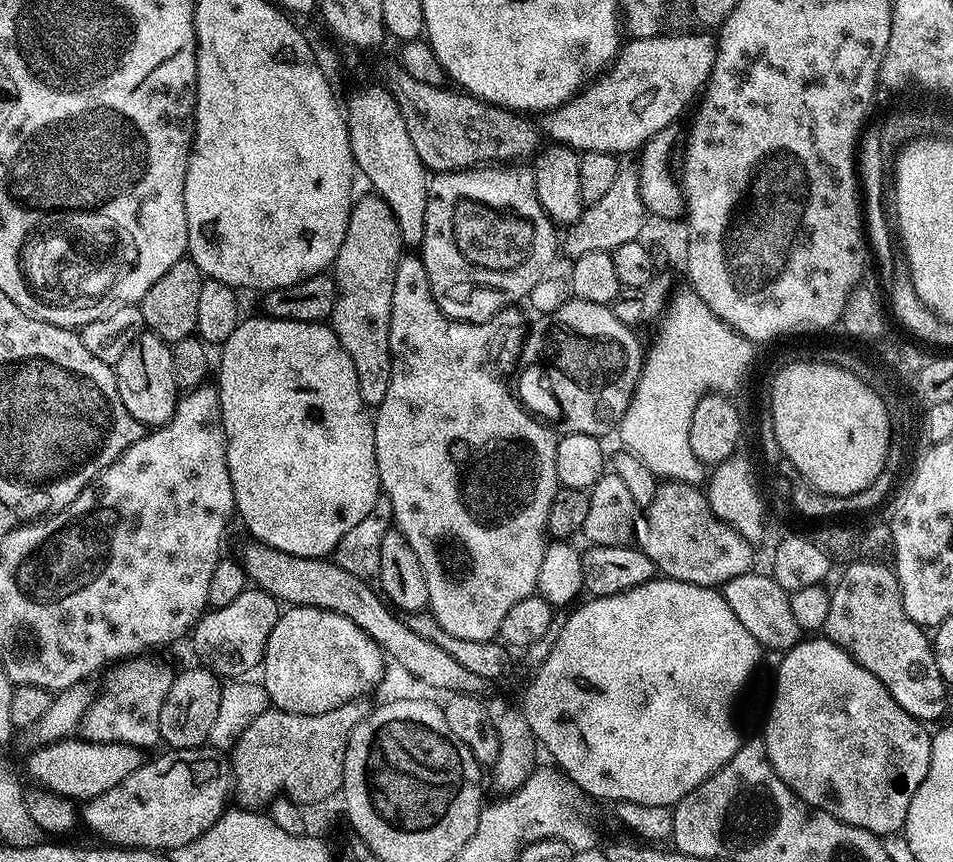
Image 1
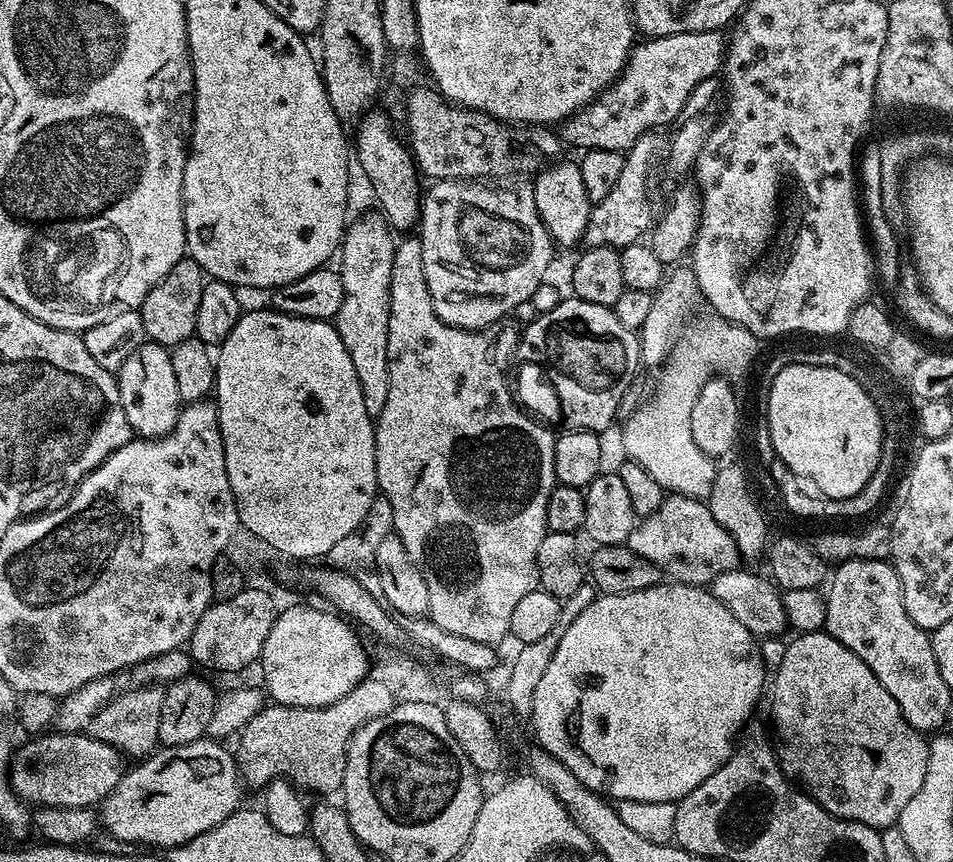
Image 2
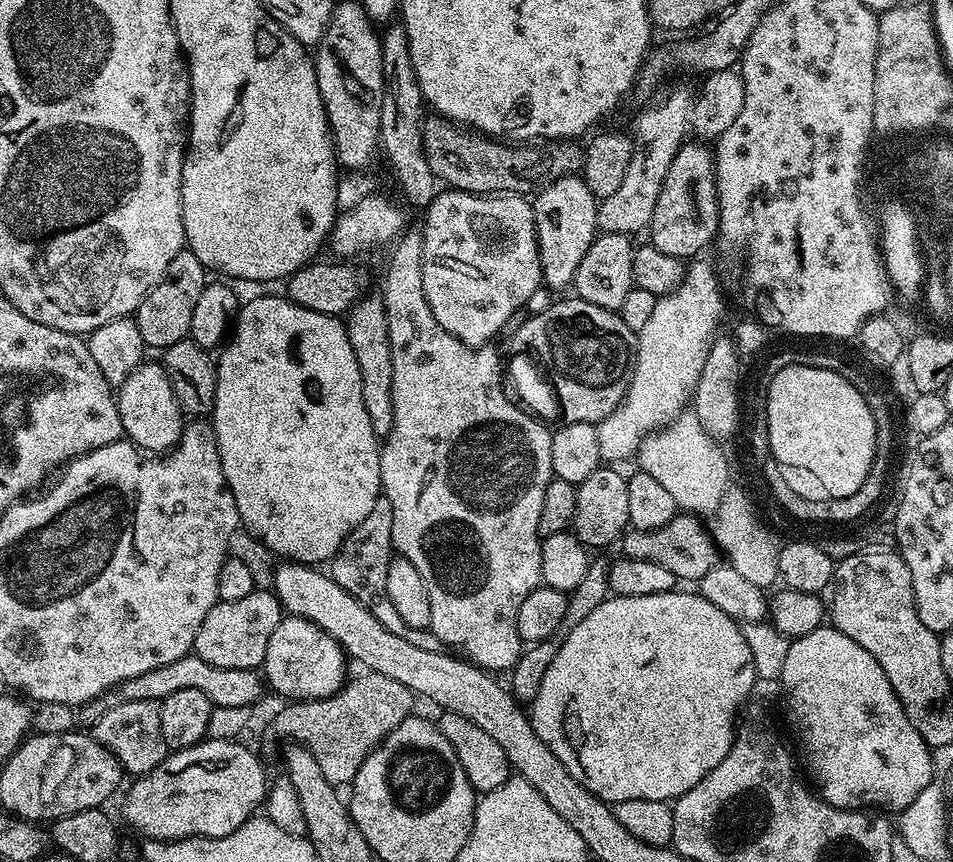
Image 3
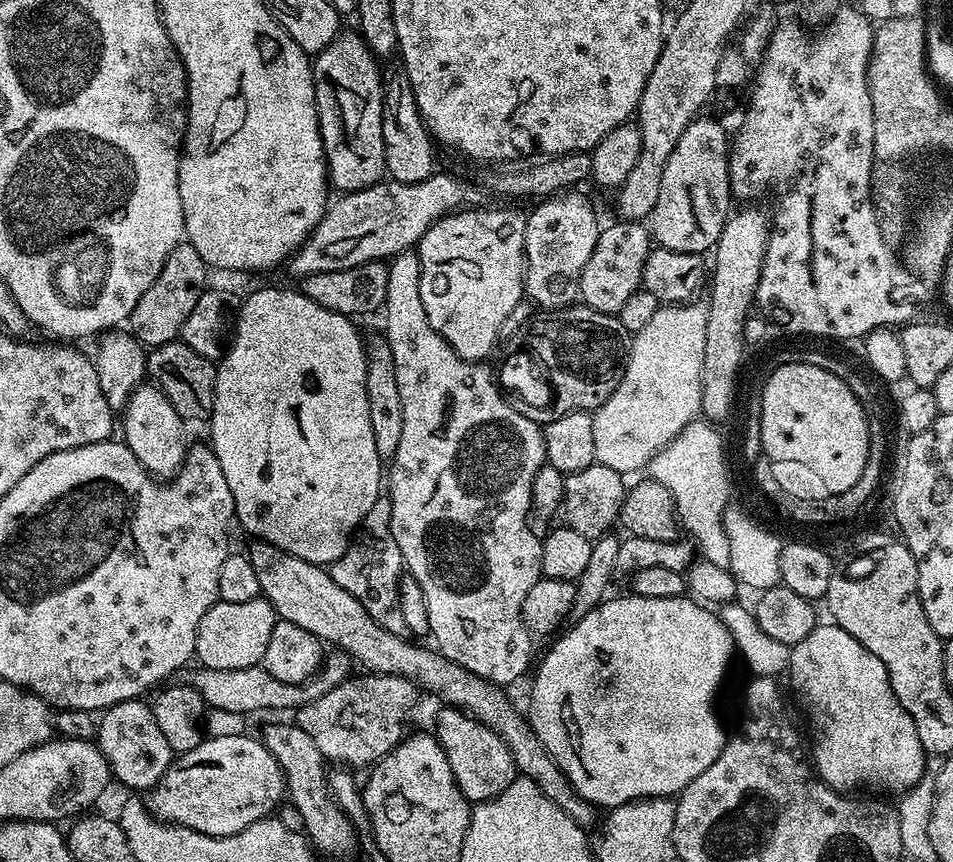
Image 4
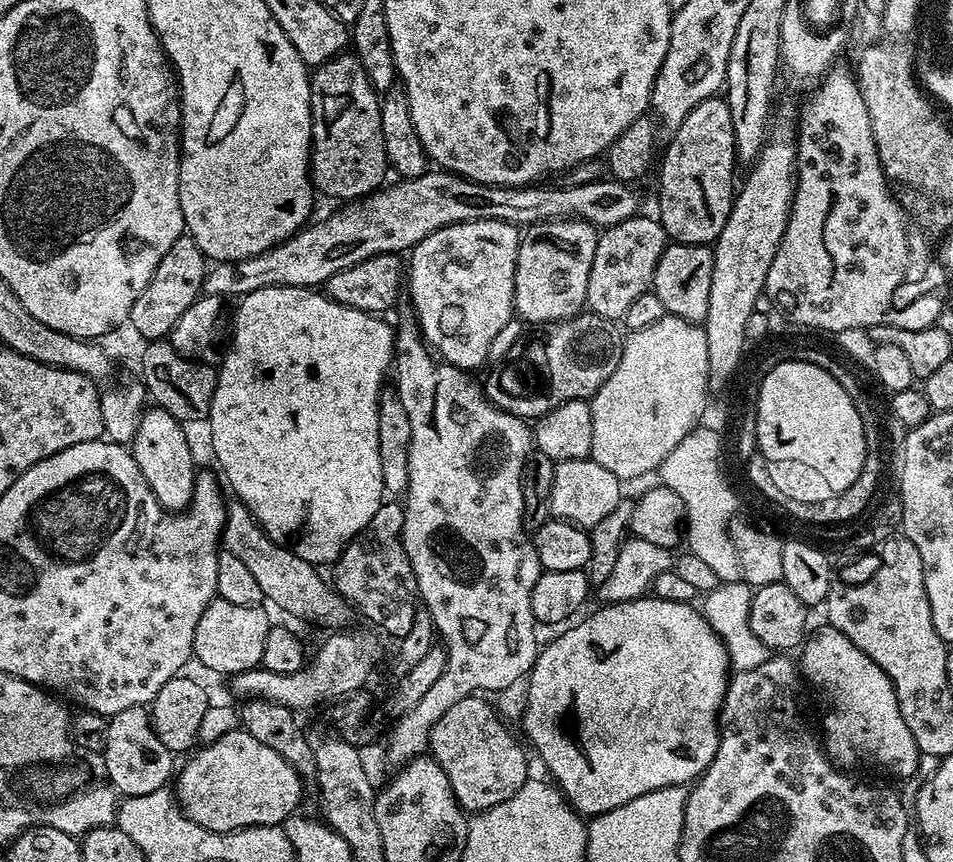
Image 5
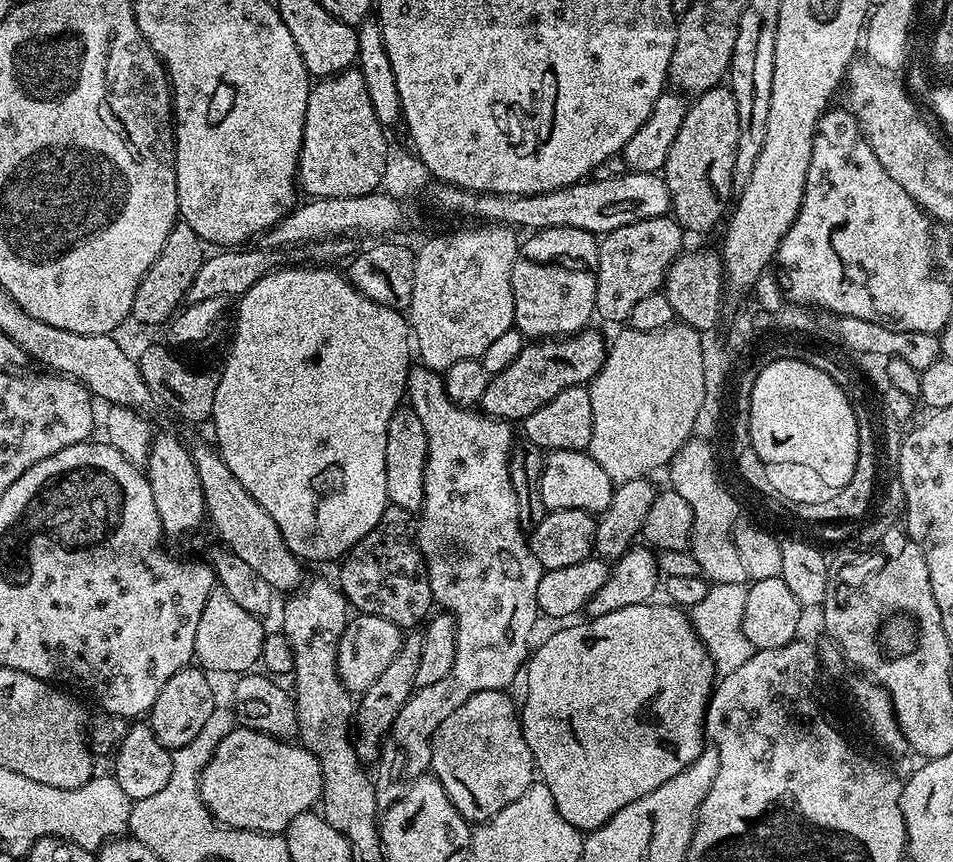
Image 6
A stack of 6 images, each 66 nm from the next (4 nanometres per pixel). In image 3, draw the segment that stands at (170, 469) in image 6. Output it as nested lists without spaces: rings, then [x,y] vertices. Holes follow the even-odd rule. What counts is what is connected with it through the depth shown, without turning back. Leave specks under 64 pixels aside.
[[[142,362],[118,386],[115,393],[120,421],[124,427],[124,436],[137,449],[148,454],[164,454],[175,448],[184,433],[185,413],[180,411],[180,403],[170,386],[170,378],[164,373],[163,363],[148,364]]]

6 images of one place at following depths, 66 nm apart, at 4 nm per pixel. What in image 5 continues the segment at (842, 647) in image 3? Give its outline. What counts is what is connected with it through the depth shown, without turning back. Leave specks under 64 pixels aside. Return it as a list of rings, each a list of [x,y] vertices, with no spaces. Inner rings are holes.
[[[831,626],[823,627],[805,639],[798,652],[798,667],[803,679],[820,691],[828,707],[822,743],[829,760],[844,770],[852,770],[860,763],[881,764],[896,776],[914,775],[922,753],[914,742],[914,734],[910,734],[910,726],[906,726],[906,718],[902,718],[890,678],[846,634]]]

